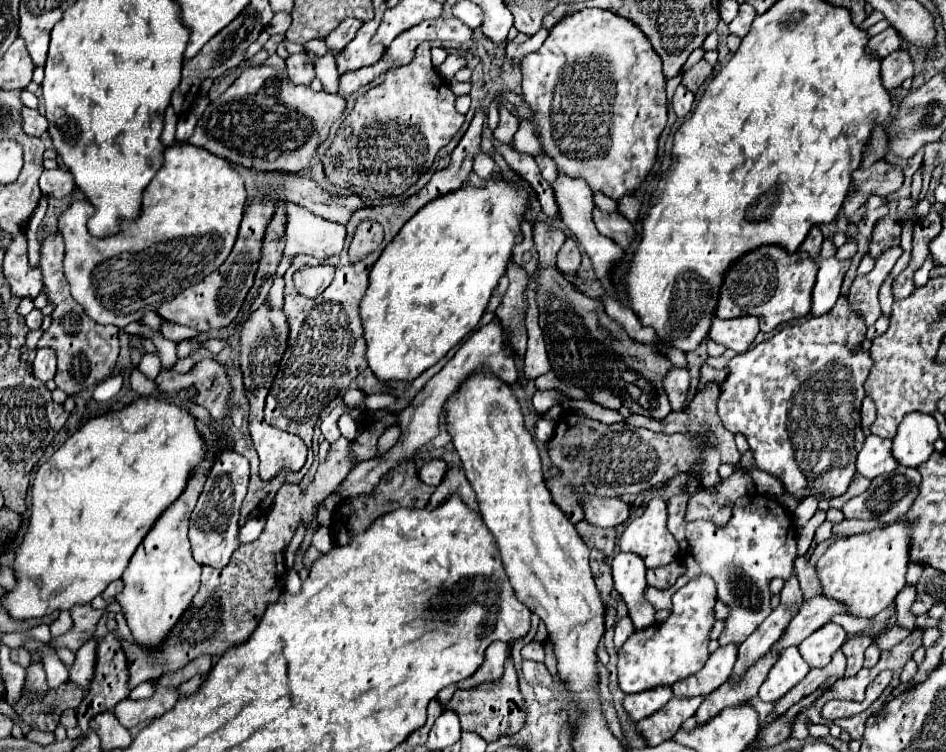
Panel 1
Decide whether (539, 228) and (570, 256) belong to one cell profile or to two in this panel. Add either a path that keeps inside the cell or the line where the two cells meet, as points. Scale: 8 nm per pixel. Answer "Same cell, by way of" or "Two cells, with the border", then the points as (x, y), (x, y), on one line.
Two cells, with the border (555, 266), (558, 251), (562, 248), (562, 245), (566, 242), (567, 238)

